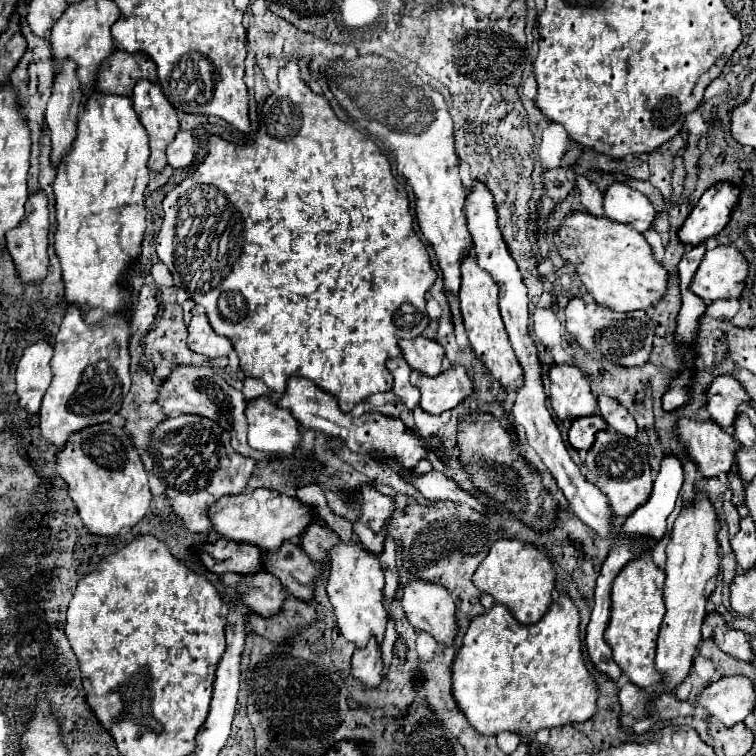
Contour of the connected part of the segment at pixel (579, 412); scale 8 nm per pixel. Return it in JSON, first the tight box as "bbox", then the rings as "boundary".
{"bbox":[551,366,597,420],"boundary":[[[551,366],[551,408],[559,420],[575,420],[597,414],[597,398],[591,394],[587,376],[577,366]]]}

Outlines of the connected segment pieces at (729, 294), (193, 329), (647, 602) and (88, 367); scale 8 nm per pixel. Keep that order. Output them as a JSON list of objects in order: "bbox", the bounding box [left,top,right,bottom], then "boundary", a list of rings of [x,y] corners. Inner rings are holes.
[{"bbox":[691,246,749,300],"boundary":[[[715,246],[707,250],[693,278],[691,290],[703,300],[739,298],[749,274],[749,262],[737,246]]]},{"bbox":[189,314,231,360],"boundary":[[[197,314],[191,318],[189,322],[189,348],[197,354],[207,356],[209,360],[219,358],[219,356],[227,356],[231,346],[231,340],[225,336],[219,336],[211,330],[211,324],[207,320],[205,314]]]},{"bbox":[605,554,665,692],"boundary":[[[649,554],[631,560],[613,582],[611,622],[605,632],[605,640],[613,648],[613,658],[619,664],[619,668],[629,676],[629,680],[635,686],[647,692],[657,692],[663,682],[661,672],[657,672],[655,668],[657,632],[665,616],[663,582],[665,582],[665,572],[651,560]]]},{"bbox":[39,306,129,450],"boundary":[[[69,306],[55,336],[55,354],[51,360],[53,382],[43,396],[39,412],[39,428],[47,442],[61,450],[67,438],[85,426],[109,422],[129,392],[129,320],[123,314],[103,318],[99,326],[87,326],[77,306]],[[105,368],[105,370],[93,370]]]}]

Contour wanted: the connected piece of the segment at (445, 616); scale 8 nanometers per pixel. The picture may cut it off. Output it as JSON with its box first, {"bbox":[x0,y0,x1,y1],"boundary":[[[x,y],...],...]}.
{"bbox":[401,580,457,646],"boundary":[[[413,580],[403,586],[401,604],[413,628],[427,632],[443,646],[453,644],[457,636],[455,602],[443,586],[425,580]]]}

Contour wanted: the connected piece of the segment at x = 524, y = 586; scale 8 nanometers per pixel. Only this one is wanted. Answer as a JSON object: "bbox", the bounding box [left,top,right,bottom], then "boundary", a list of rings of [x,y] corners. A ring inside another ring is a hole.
{"bbox":[473,540,555,624],"boundary":[[[497,540],[487,558],[473,574],[473,584],[495,598],[495,602],[507,606],[521,624],[535,624],[547,612],[551,604],[551,592],[555,586],[555,568],[547,554],[537,546],[521,540]]]}

